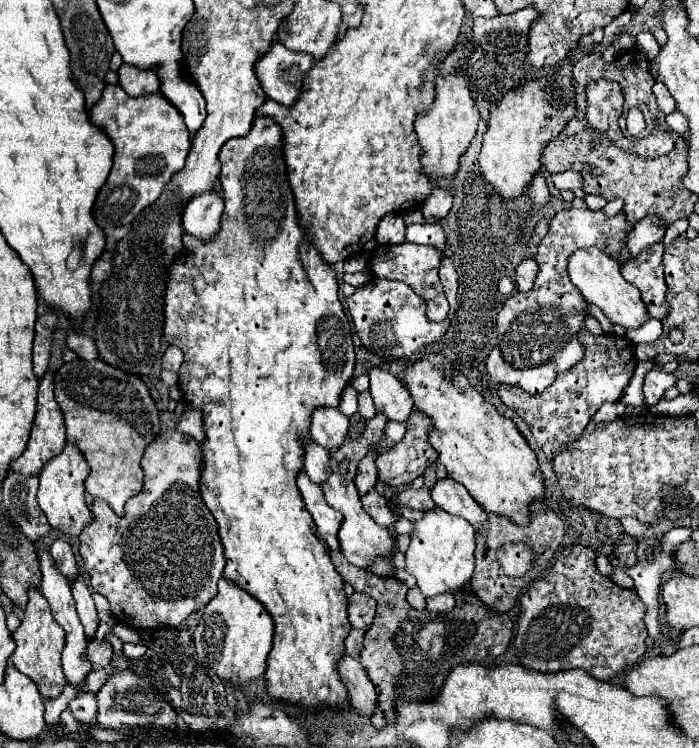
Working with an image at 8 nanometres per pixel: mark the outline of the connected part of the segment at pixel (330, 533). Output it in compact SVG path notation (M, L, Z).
M305 472L299 474L297 486L299 486L299 492L301 492L301 496L303 496L303 502L305 502L307 512L309 512L309 514L313 516L313 520L315 520L319 538L329 546L329 550L339 550L337 532L339 532L339 528L341 528L343 516L325 502L323 492L321 492L321 486L313 484Z

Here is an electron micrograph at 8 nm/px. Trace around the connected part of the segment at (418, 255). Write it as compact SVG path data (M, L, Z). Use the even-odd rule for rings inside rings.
M397 244L397 246L379 246L375 250L375 256L371 258L371 272L379 278L387 280L399 280L409 284L415 292L421 294L421 298L427 300L427 318L433 322L445 320L449 312L447 298L443 294L443 286L439 282L439 264L441 264L441 254L433 246L419 246L419 244Z

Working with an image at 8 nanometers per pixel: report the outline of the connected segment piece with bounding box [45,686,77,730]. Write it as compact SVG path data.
M67 686L59 698L45 700L45 726L47 726L47 730L55 730L59 726L59 714L67 708L69 700L75 696L77 696L77 690L73 686Z

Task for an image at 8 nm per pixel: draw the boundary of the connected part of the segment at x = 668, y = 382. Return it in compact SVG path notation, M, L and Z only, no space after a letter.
M651 368L645 374L645 382L643 382L643 392L645 392L647 406L657 404L663 398L665 390L671 388L675 382L677 382L677 378L673 374L667 374L667 372L659 370L659 368Z

